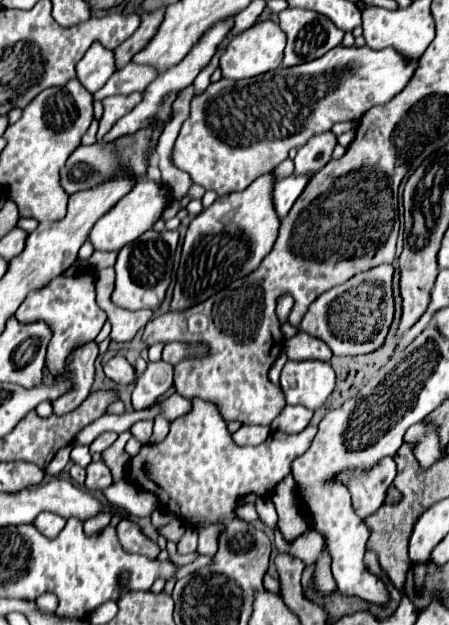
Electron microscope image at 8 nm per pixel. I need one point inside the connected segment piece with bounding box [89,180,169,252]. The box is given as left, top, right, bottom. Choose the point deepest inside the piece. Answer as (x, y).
(132, 215)

